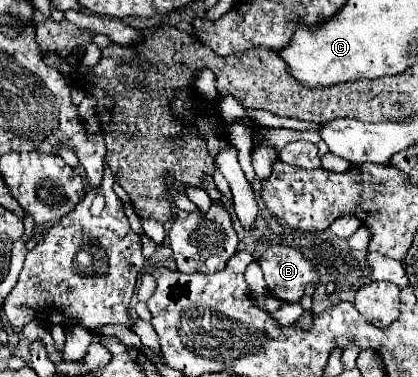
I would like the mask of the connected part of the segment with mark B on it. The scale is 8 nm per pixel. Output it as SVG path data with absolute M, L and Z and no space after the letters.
M267 248L259 258L259 266L265 274L269 294L283 302L299 302L309 284L319 284L313 262L299 248Z

